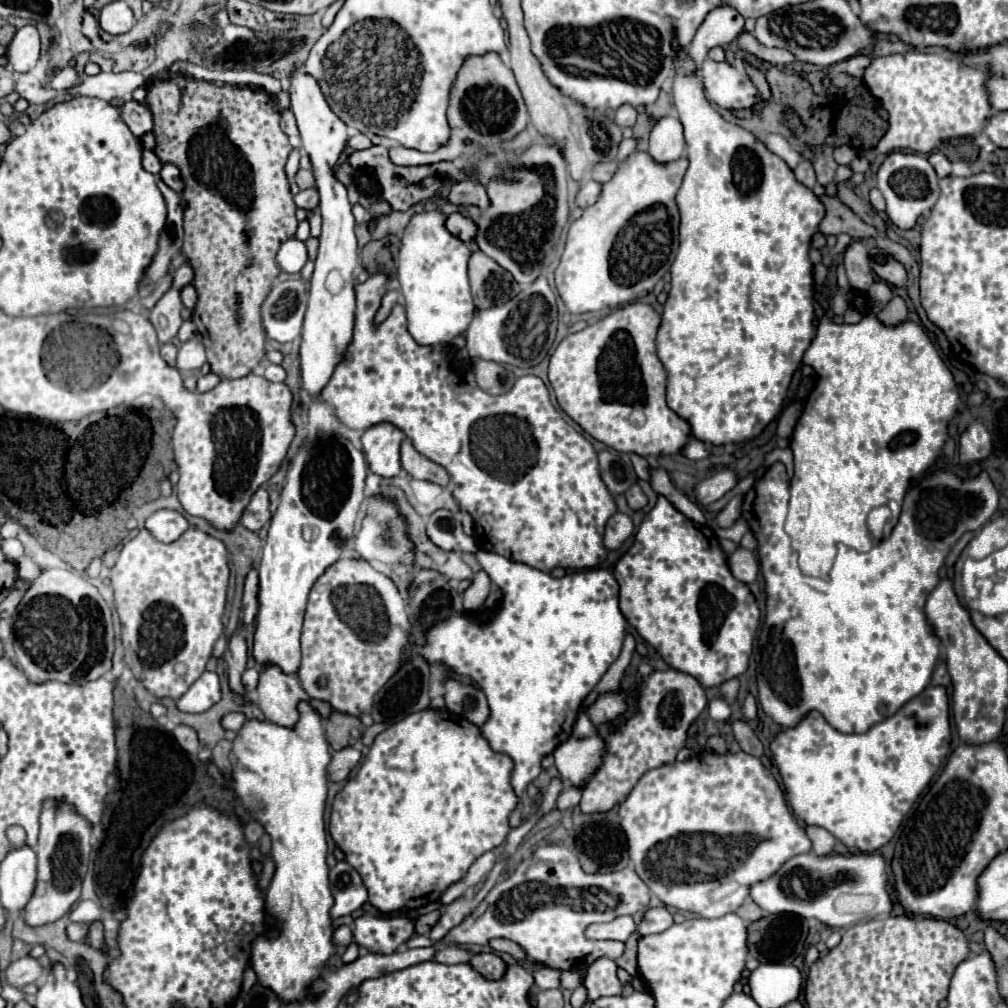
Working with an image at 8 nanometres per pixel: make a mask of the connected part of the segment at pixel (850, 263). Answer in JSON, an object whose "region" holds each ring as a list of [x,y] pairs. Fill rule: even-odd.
{"region":[[[853,241],[843,253],[843,263],[845,263],[851,287],[857,289],[859,293],[865,293],[875,281],[871,265],[869,265],[867,247],[861,241]]]}

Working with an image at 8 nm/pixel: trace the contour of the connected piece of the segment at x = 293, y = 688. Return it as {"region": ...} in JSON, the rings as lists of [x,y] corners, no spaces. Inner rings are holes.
{"region":[[[277,665],[261,667],[257,705],[265,719],[283,727],[293,727],[299,719],[297,703],[303,699],[309,699],[309,695],[301,689],[295,675],[283,673]]]}

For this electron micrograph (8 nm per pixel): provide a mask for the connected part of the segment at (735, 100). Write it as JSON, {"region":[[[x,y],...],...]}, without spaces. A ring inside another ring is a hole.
{"region":[[[705,59],[701,67],[701,79],[709,101],[723,109],[749,109],[759,101],[753,81],[741,69],[735,69],[725,61],[715,63]]]}

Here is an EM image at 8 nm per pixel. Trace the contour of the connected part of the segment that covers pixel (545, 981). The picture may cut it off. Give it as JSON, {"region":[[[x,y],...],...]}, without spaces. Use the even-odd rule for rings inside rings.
{"region":[[[539,969],[533,973],[533,979],[535,979],[535,985],[537,989],[555,989],[559,987],[559,971],[545,971],[545,969]]]}

